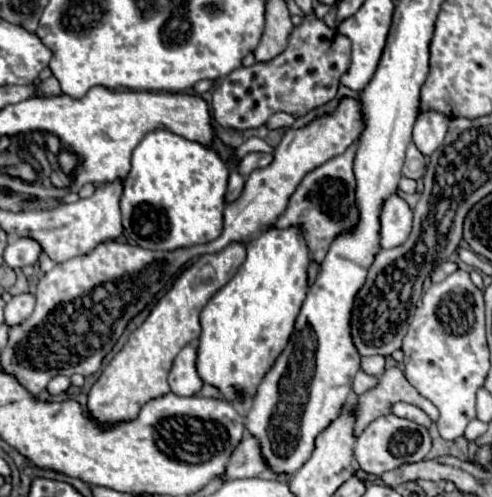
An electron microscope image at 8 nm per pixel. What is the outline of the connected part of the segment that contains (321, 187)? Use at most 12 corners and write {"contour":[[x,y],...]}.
{"contour":[[356,147],[310,171],[274,227],[322,263],[360,221]]}

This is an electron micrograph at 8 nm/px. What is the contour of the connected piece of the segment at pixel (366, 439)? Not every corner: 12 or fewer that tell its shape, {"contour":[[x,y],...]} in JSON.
{"contour":[[390,413],[362,431],[354,457],[382,475],[422,461],[426,427]]}

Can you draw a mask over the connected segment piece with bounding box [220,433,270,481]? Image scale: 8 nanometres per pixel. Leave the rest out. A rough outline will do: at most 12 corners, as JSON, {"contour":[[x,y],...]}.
{"contour":[[246,433],[226,471],[224,481],[258,477],[268,471],[254,435]]}

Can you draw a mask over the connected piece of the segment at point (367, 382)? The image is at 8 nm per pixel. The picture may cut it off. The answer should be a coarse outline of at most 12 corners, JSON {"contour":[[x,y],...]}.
{"contour":[[364,371],[354,379],[356,395],[370,391],[376,377],[366,375]]}

